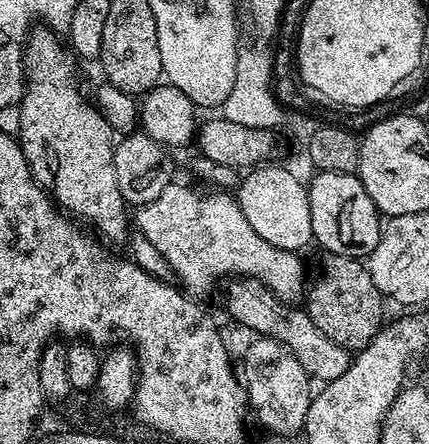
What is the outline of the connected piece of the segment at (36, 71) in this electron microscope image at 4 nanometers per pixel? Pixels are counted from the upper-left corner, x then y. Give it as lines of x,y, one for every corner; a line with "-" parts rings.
38,27
26,38
22,54
26,87
20,102
22,114
16,137
35,181
50,194
59,209
95,225
99,238
118,241
123,236
123,240
128,233
128,206
120,195
120,187
116,187
116,129
105,120
97,105
82,101
78,77
74,74
75,54
58,37
61,36
55,30

